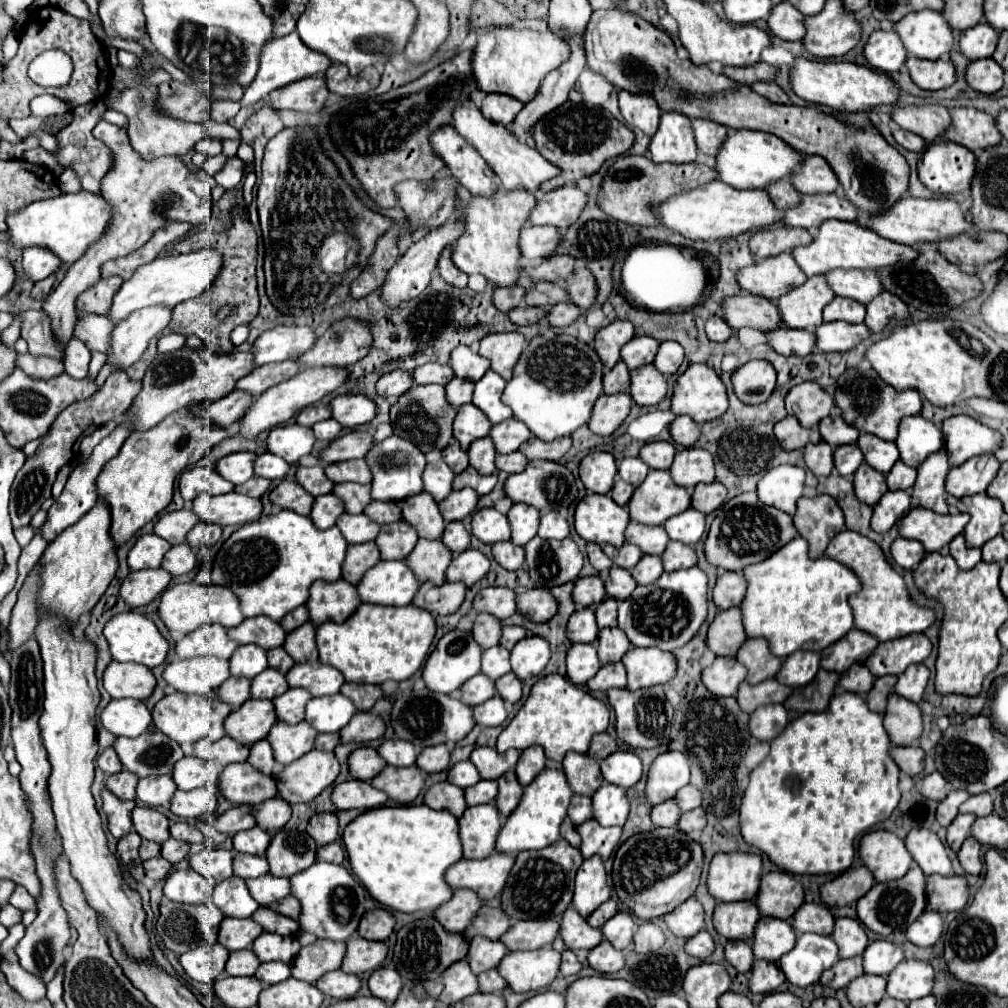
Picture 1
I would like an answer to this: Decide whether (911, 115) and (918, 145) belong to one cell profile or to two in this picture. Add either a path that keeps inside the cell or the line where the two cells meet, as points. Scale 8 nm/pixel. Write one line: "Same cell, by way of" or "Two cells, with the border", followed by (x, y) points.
Two cells, with the border (894, 126), (913, 132), (914, 134), (918, 134), (918, 136), (921, 136), (927, 143)

